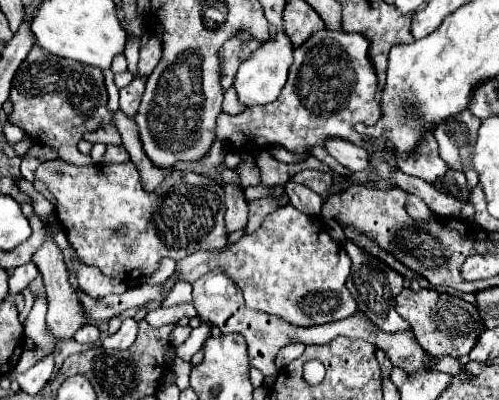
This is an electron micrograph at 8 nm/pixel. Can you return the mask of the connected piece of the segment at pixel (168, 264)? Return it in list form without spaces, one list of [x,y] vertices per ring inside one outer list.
[[[163,259],[157,269],[159,269],[159,271],[155,271],[155,275],[151,275],[149,279],[143,279],[143,281],[149,281],[151,285],[157,285],[157,283],[167,281],[167,279],[175,273],[175,261],[173,261],[173,259]]]

